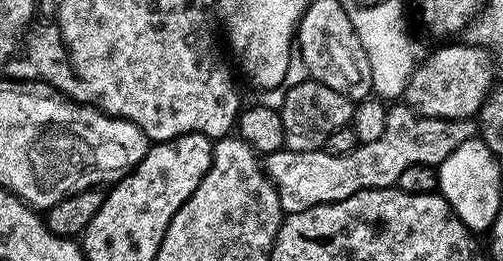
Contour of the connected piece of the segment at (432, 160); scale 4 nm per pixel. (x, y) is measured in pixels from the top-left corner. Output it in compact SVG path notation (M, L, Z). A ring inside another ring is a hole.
M403 103L388 108L387 113L388 126L385 127L381 139L368 145L360 144L359 148L349 155L338 157L325 151L318 153L284 151L266 154L265 176L273 189L279 192L278 208L287 215L304 213L313 207L344 201L361 191L396 188L401 175L405 175L409 167L422 165L438 167L463 143L477 137L477 125L474 120L429 119L414 113Z

